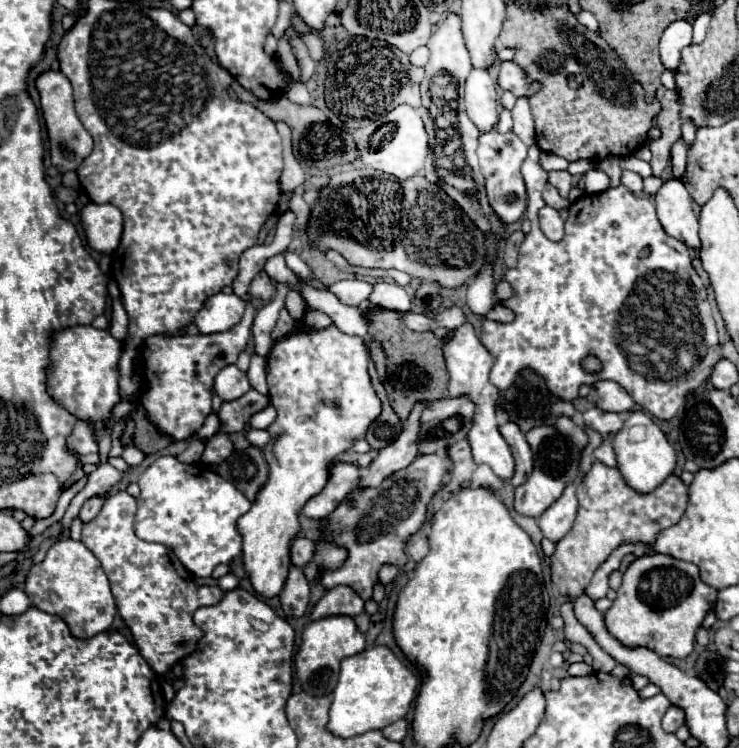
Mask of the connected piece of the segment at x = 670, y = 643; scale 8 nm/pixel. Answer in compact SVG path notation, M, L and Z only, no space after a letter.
M667 554L641 556L623 574L623 584L617 590L617 598L615 598L613 606L605 612L605 628L611 632L611 636L615 636L627 648L643 646L663 658L667 658L667 656L687 658L693 652L695 632L701 626L707 612L713 608L715 600L717 600L717 590L707 586L699 578L699 568L695 564L677 560Z

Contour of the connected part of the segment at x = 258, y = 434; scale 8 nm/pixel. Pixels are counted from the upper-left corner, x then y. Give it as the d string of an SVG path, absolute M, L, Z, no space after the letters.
M247 430L247 432L245 432L245 438L247 438L253 446L259 448L265 446L265 444L271 440L271 436L269 436L265 430Z

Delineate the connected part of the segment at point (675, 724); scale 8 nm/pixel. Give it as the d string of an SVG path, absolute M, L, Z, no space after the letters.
M671 706L663 716L663 730L665 732L675 732L681 724L683 724L683 710Z

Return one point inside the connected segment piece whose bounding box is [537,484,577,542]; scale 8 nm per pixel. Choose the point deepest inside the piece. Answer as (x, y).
(555, 522)

